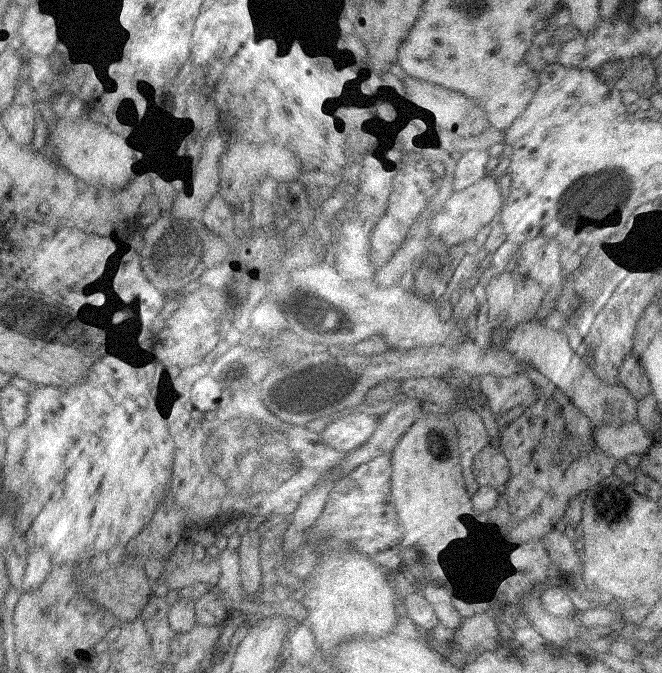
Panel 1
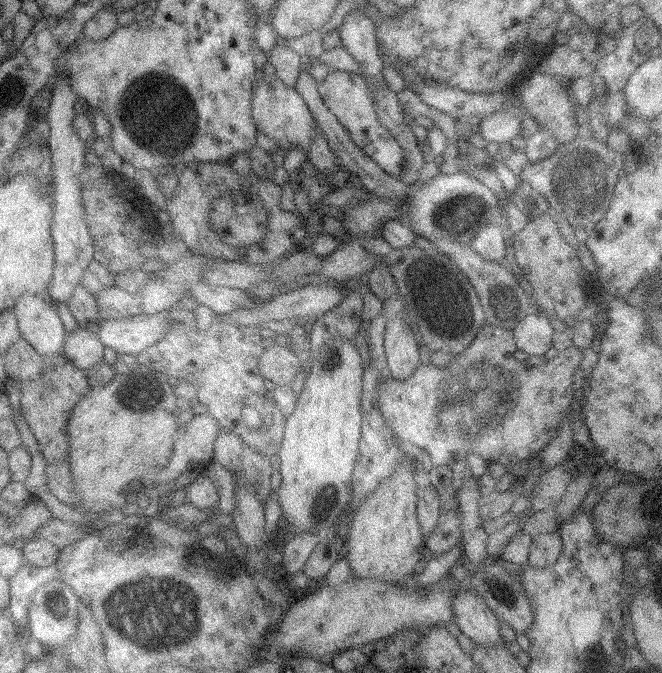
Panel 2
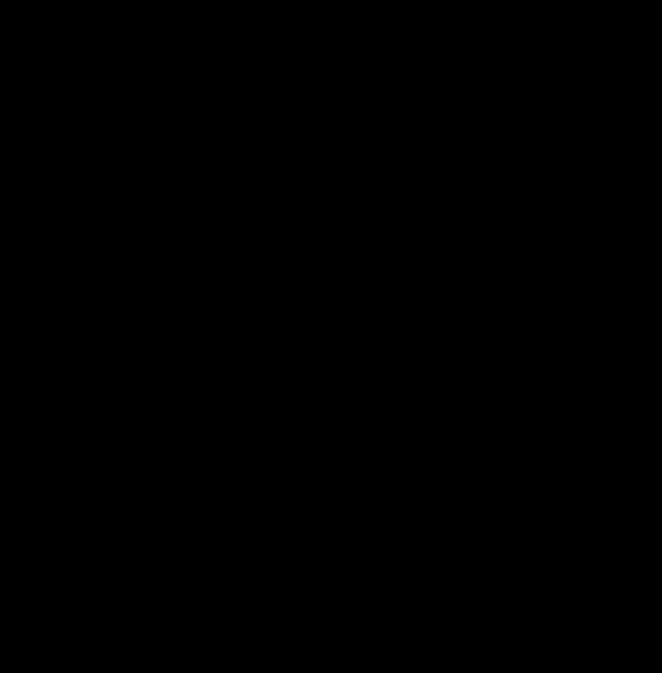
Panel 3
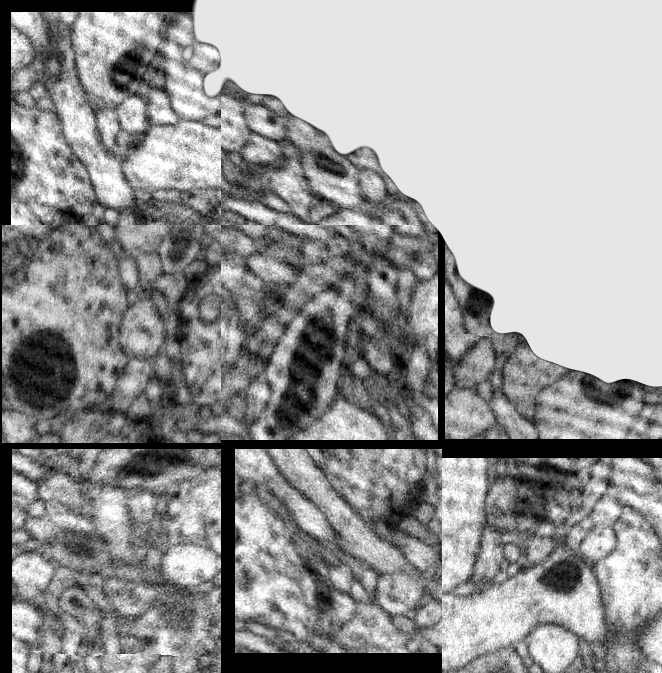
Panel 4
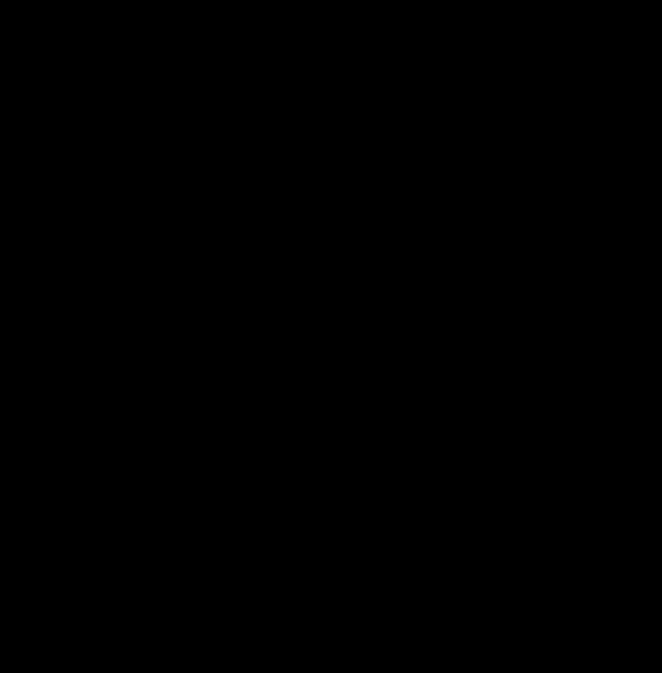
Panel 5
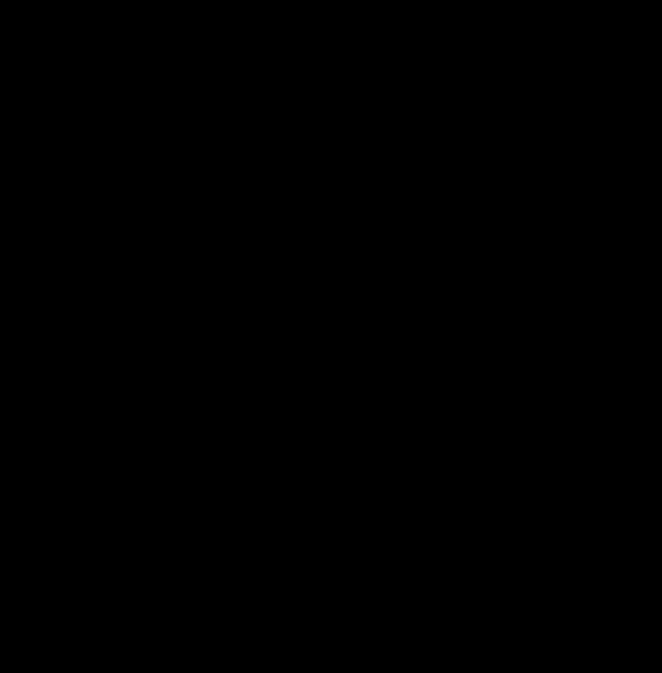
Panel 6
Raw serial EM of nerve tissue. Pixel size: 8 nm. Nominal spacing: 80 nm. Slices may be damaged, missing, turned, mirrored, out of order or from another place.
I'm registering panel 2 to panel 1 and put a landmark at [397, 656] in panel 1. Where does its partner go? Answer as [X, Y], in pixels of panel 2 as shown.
[335, 610]

